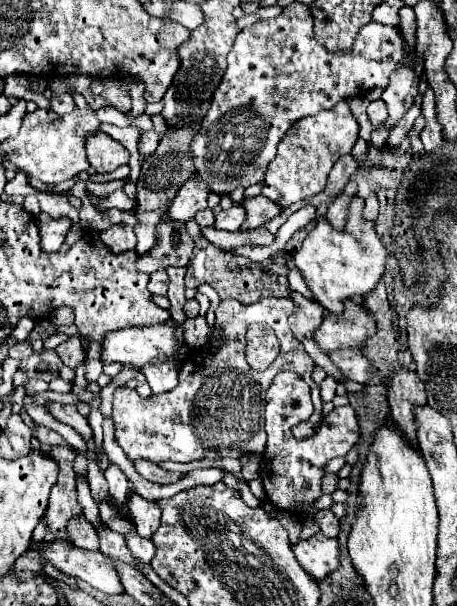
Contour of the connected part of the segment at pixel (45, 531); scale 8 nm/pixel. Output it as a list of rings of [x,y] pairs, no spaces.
[[[44,516],[41,518],[39,524],[33,531],[31,540],[32,543],[40,542],[40,541],[51,543],[55,540],[55,537],[53,536],[52,532],[49,530],[47,526],[47,523],[45,522]]]

